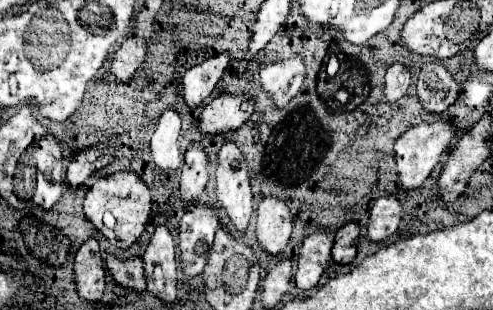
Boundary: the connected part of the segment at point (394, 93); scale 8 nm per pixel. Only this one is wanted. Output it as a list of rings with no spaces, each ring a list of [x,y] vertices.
[[[392,64],[386,72],[386,82],[384,82],[384,94],[386,94],[386,100],[388,102],[396,102],[400,100],[408,86],[412,82],[412,72],[410,68],[406,68],[404,64]]]

